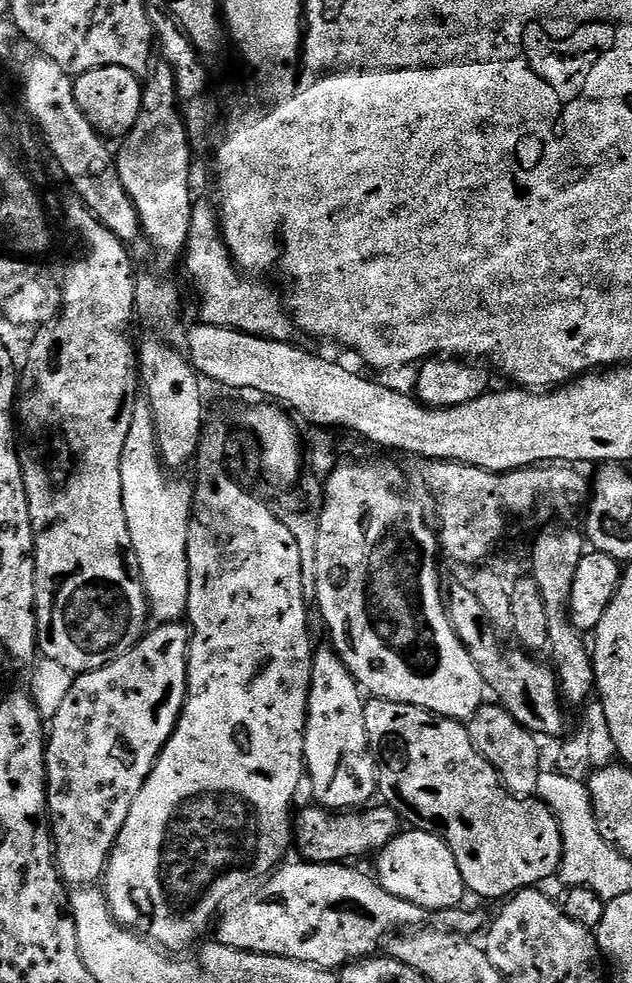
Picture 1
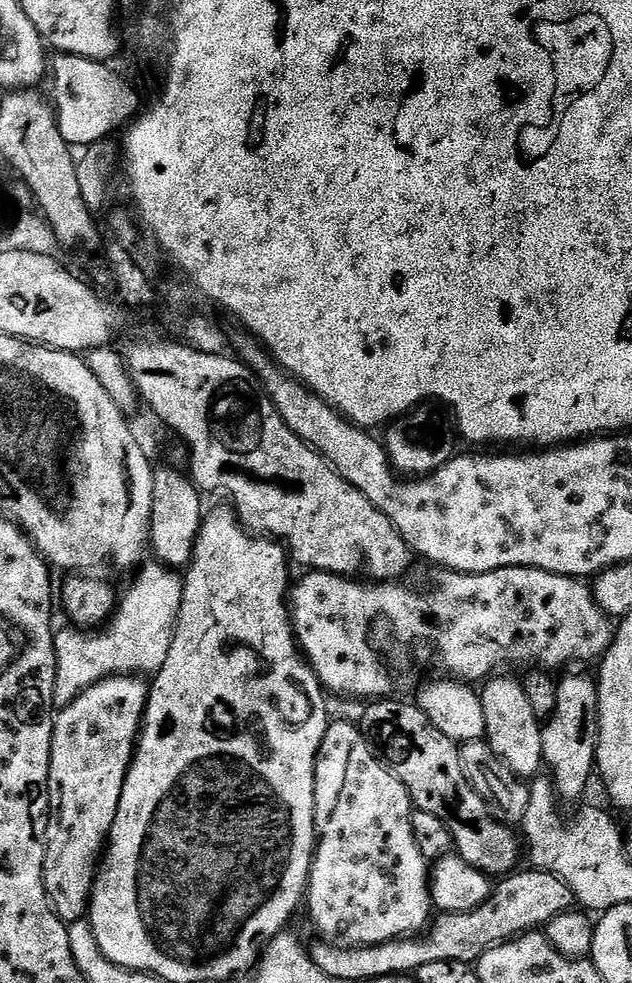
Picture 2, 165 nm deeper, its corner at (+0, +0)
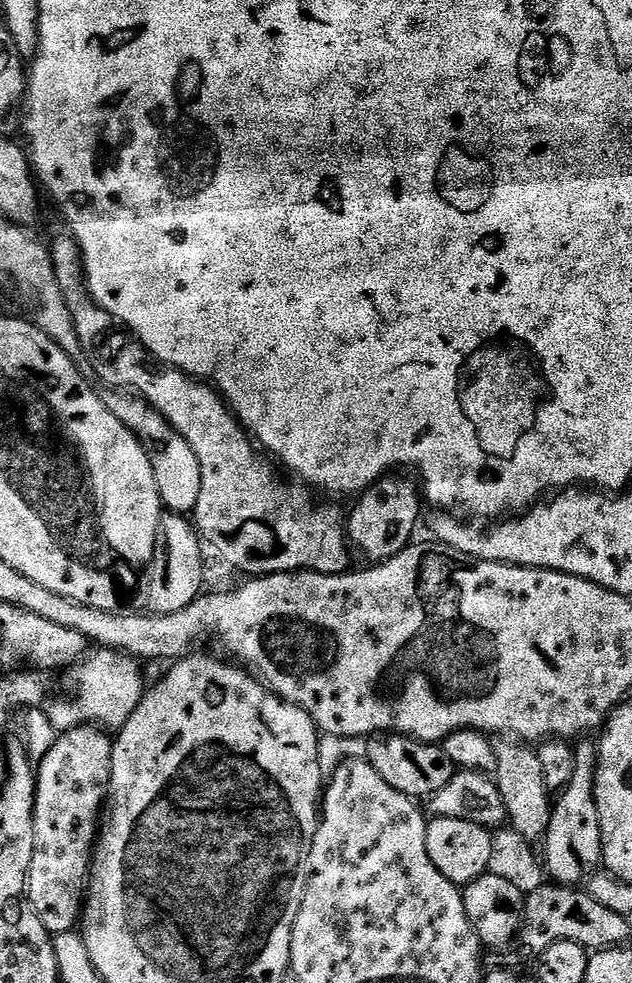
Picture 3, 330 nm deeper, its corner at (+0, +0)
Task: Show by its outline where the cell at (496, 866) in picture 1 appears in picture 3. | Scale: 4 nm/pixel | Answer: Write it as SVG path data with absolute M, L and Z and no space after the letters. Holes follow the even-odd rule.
M376 734L368 740L368 763L394 786L394 790L405 792L413 798L431 798L436 795L446 782L458 771L455 764L446 758L443 747L436 742L413 740L410 736L397 736L395 734Z

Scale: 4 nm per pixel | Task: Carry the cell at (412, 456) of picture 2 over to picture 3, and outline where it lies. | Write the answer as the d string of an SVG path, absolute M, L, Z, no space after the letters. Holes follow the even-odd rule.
M404 474L381 476L379 482L371 484L359 493L352 513L346 516L346 536L351 547L365 556L365 561L379 562L398 555L403 548L413 543L416 523L420 520L422 492L415 479L407 480Z

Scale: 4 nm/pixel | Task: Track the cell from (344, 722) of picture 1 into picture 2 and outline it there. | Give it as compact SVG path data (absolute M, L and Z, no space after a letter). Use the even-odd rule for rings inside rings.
M333 719L316 759L318 839L306 908L308 904L308 916L325 941L371 946L423 933L433 919L434 905L430 864L414 838L412 795L378 758L367 735L356 728L348 720Z

